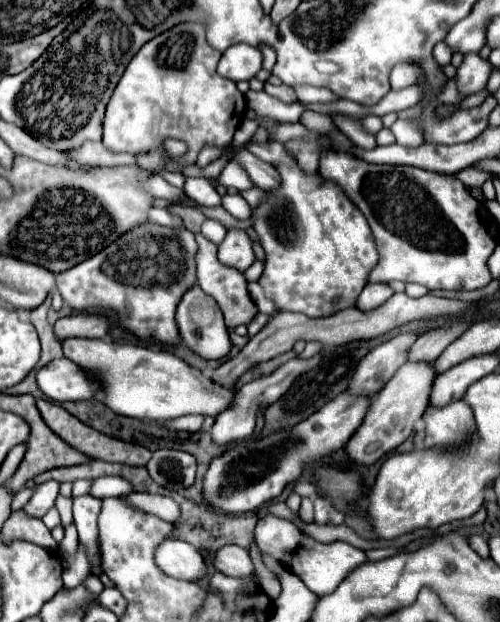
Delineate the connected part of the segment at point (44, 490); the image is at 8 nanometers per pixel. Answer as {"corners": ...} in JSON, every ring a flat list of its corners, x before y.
{"corners":[[46,481,46,483,38,485,32,499,24,507,24,511,28,515,34,515,34,517,46,515,46,511,50,511,54,507,54,501,58,497,58,489,60,489,58,481]]}

